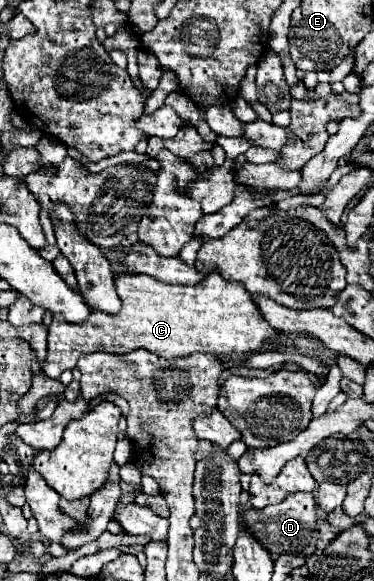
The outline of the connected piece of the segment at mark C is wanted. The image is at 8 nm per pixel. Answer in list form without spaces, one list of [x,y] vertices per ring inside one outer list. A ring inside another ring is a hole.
[[[219,272],[207,274],[205,284],[201,282],[195,286],[161,284],[147,274],[121,274],[115,278],[115,288],[123,300],[123,308],[113,316],[93,308],[85,324],[69,324],[63,316],[53,314],[47,356],[43,360],[43,372],[49,378],[59,378],[63,370],[73,370],[79,356],[91,352],[127,354],[137,348],[147,348],[161,358],[183,358],[193,352],[209,352],[245,360],[267,342],[275,342],[283,336],[283,332],[265,322],[247,288],[241,282],[223,280]]]

